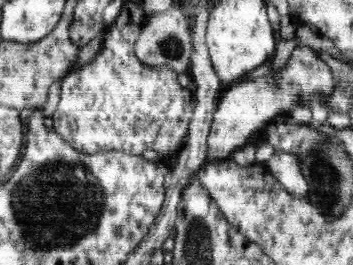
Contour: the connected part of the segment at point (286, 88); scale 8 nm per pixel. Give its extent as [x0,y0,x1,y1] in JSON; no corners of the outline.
[205,45,336,159]

